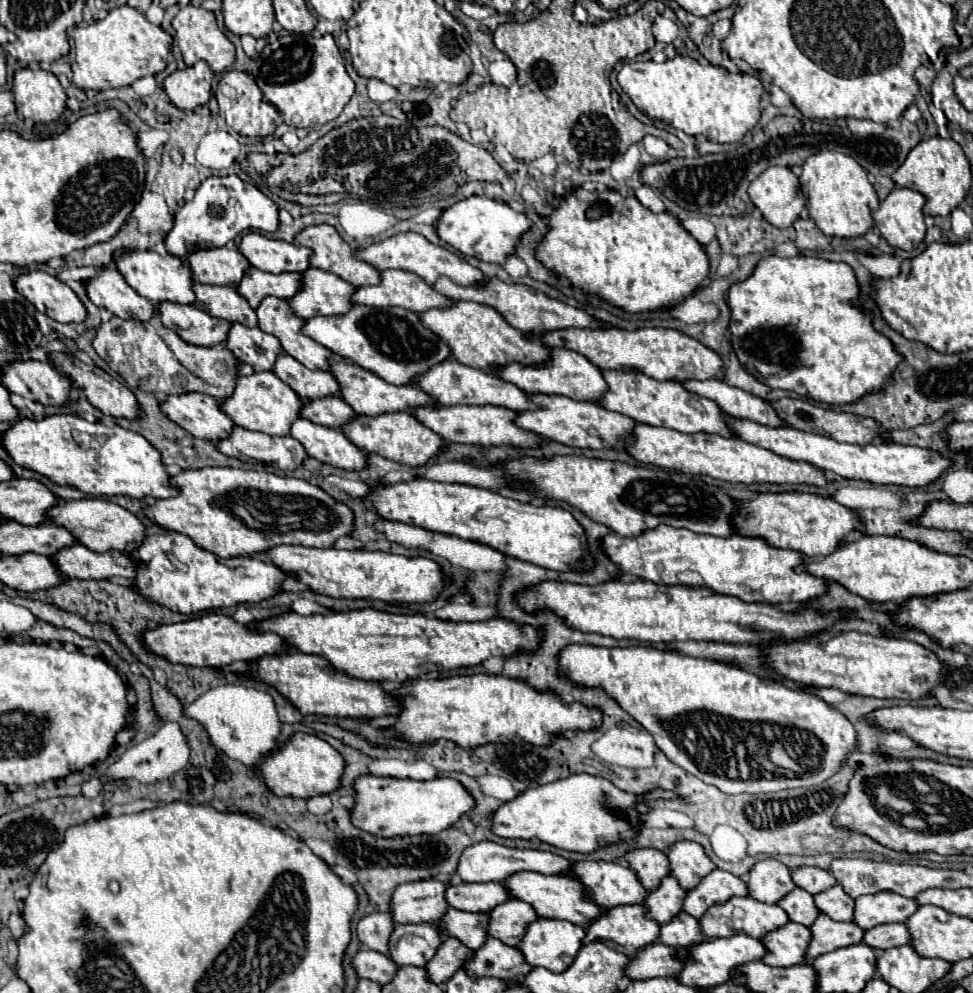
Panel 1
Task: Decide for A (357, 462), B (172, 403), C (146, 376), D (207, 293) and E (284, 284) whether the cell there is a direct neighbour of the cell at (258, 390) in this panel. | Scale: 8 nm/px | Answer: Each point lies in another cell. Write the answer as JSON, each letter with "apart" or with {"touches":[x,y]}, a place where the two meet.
{"A":{"touches":[292,424]},"B":{"touches":[228,413]},"C":{"touches":[233,390]},"D":"apart","E":"apart"}

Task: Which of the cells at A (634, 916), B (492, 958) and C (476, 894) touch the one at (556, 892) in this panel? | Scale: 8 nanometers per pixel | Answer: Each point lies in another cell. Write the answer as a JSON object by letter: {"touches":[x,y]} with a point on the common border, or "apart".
{"A":{"touches":[596,919]},"B":"apart","C":{"touches":[508,889]}}

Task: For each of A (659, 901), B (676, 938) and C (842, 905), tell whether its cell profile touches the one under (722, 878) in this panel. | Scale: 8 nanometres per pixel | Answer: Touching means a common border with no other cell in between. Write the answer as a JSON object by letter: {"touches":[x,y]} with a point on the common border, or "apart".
{"A":{"touches":[684,901]},"B":{"touches":[691,914]},"C":"apart"}

